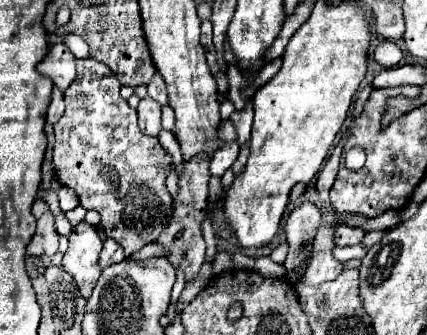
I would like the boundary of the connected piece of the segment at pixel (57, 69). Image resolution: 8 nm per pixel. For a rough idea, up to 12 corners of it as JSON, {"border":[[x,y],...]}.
{"border":[[51,46],[37,72],[67,90],[75,80],[75,56]]}

